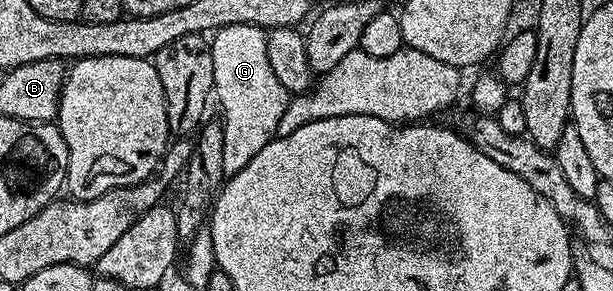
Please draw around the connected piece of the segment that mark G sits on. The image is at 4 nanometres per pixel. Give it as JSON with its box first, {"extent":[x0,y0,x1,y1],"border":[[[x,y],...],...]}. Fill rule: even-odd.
{"extent":[209,23,289,177],"border":[[[250,23],[223,27],[210,36],[209,50],[213,57],[213,91],[217,99],[219,95],[219,103],[223,106],[223,173],[230,177],[245,169],[245,165],[249,165],[249,161],[253,161],[253,157],[257,157],[257,153],[265,149],[269,140],[276,138],[275,130],[287,108],[289,93],[285,85],[277,81],[273,69],[269,69],[267,31],[264,28],[252,27]]]}

